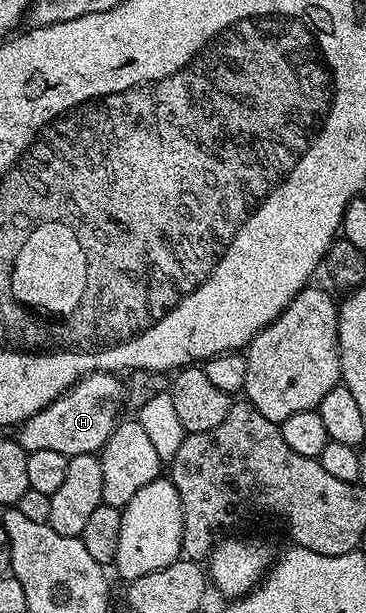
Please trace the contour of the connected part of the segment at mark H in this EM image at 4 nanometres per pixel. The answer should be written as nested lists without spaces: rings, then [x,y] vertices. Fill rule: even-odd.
[[[94,371],[79,379],[56,401],[21,423],[16,431],[18,444],[28,453],[40,449],[53,449],[68,456],[101,452],[120,422],[122,403],[124,407],[124,383],[118,379],[121,378],[109,371]]]

